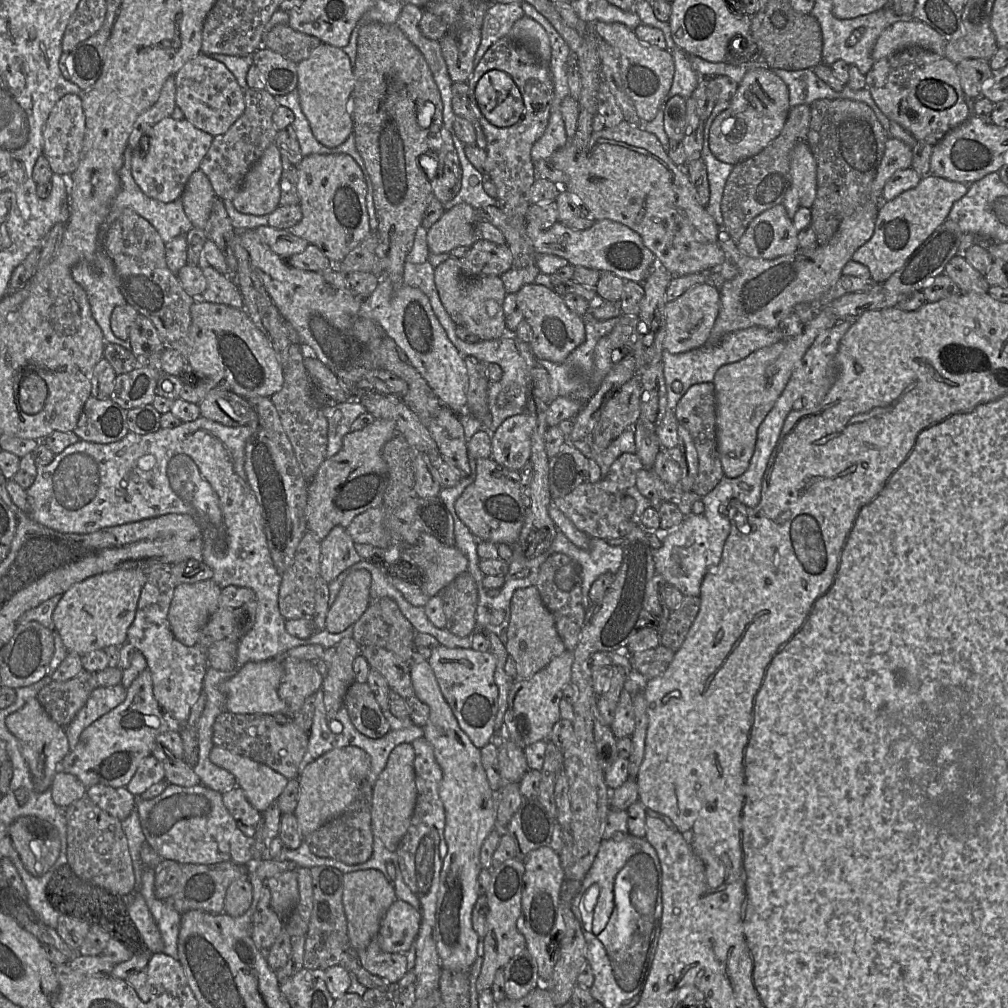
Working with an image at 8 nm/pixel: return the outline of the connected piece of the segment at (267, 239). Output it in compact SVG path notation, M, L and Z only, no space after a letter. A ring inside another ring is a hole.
M269 225L259 226L255 233L274 253L281 258L301 253L307 247L308 242L291 234L288 230L273 228Z

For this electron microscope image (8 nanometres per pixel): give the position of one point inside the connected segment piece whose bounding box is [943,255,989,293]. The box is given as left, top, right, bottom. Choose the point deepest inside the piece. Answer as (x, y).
(968, 279)

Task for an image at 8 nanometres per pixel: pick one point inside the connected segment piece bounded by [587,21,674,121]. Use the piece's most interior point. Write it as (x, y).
(646, 72)

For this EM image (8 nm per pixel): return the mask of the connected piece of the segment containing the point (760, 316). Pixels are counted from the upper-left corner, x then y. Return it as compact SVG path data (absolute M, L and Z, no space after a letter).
M888 136L867 200L851 216L841 221L835 235L825 245L817 245L812 249L799 247L795 252L775 259L752 258L743 254L729 233L720 227L719 245L726 259L736 265L738 272L720 288L719 313L704 346L717 345L725 335L752 326L777 328L786 316L794 312L797 304L819 304L820 297L841 277L842 269L851 260L853 253L873 235L885 183L897 170L911 167L911 162L912 148L903 141Z

